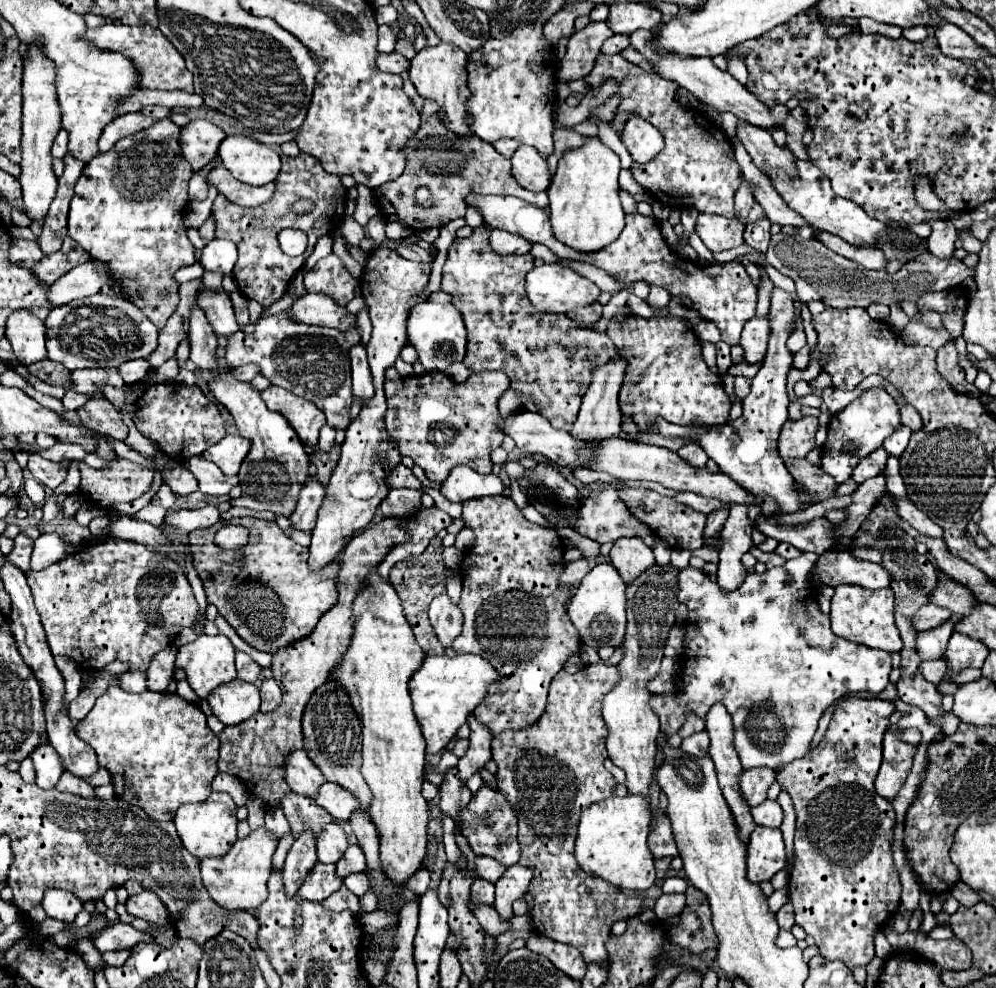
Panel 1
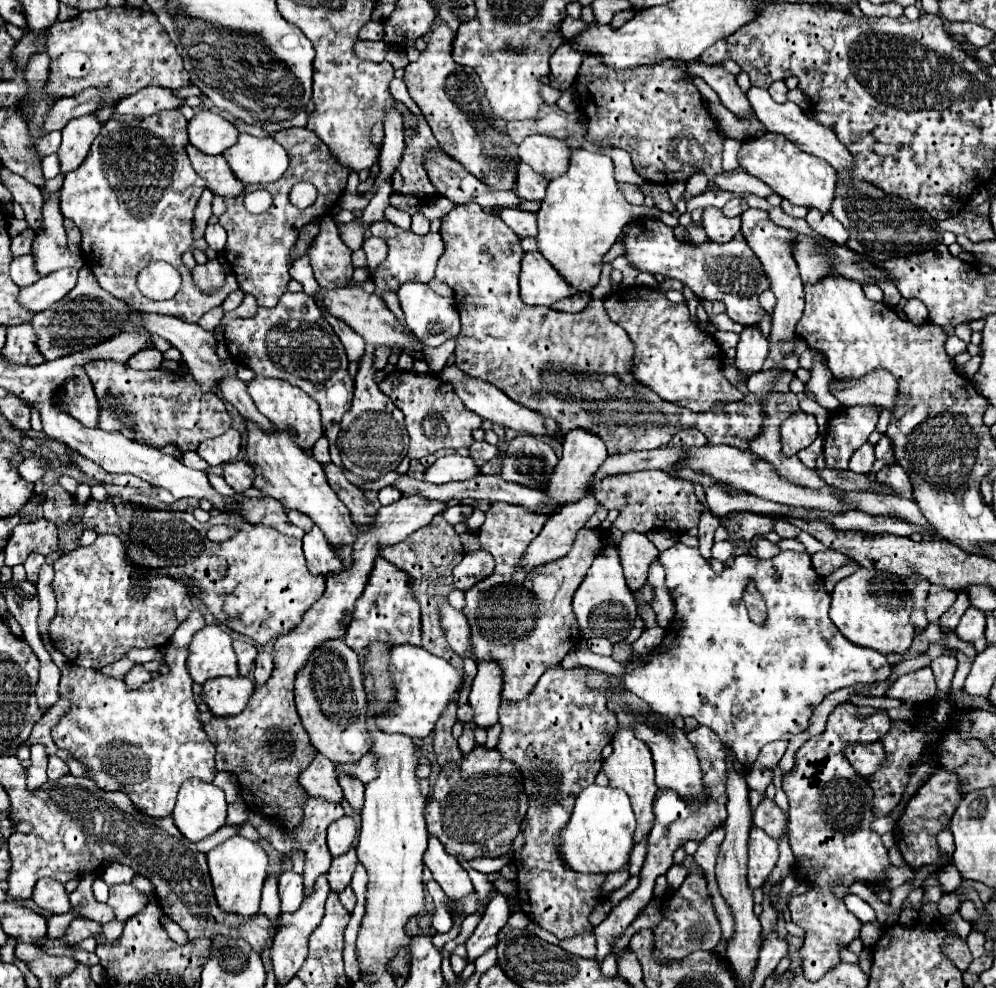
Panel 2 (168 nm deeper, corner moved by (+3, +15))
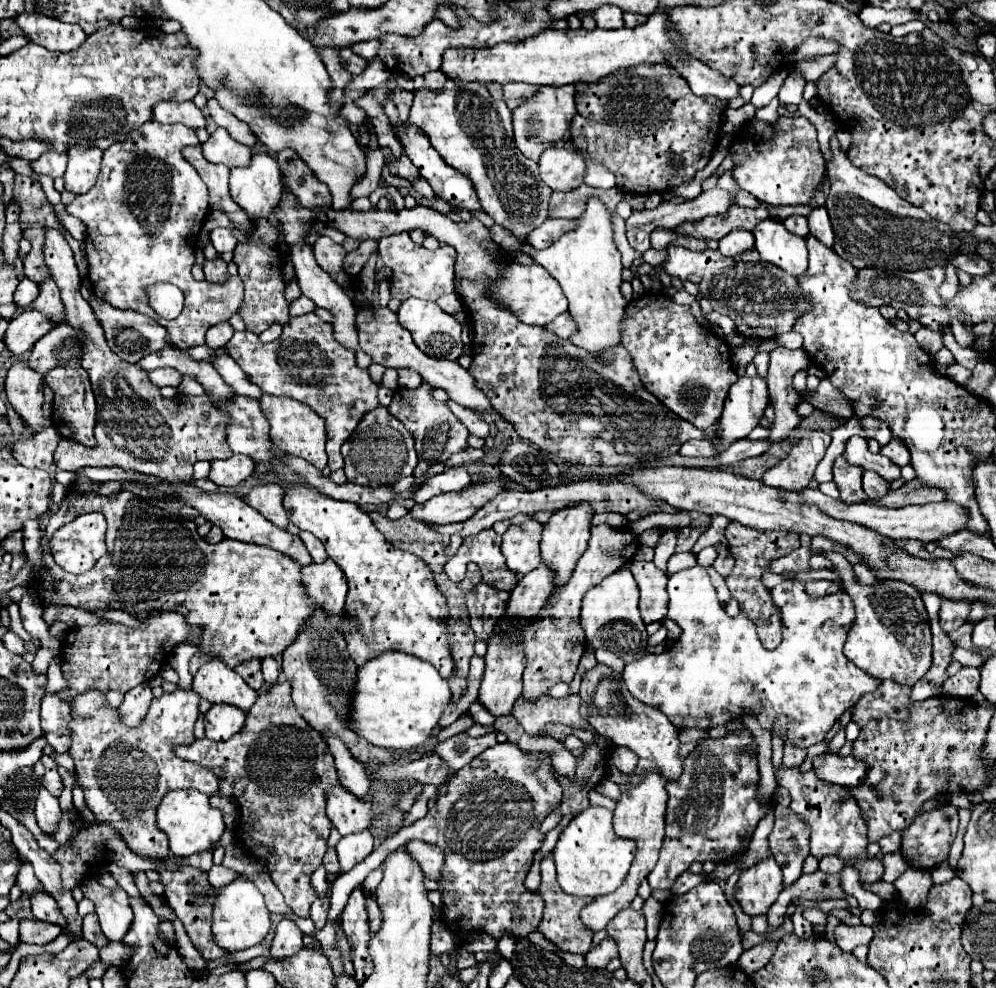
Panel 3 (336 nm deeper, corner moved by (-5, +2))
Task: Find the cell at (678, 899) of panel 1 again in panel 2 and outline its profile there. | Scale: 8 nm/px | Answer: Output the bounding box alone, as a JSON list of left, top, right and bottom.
[666,864,688,890]

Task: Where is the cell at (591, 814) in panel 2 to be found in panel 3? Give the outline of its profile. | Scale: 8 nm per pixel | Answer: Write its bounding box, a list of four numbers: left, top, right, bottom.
[552,807,634,897]

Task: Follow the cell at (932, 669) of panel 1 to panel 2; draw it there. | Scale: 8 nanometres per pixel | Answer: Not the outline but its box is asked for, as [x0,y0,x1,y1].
[930,654,956,692]

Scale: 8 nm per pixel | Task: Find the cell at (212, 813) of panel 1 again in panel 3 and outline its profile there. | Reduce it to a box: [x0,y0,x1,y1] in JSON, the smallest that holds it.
[156,789,224,857]

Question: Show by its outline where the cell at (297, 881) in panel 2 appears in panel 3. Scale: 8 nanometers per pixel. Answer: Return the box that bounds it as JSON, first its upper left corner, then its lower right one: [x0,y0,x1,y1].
[270,917,304,961]

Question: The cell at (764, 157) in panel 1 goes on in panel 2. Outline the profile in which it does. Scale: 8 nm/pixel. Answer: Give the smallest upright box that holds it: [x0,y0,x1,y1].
[688,62,752,118]

